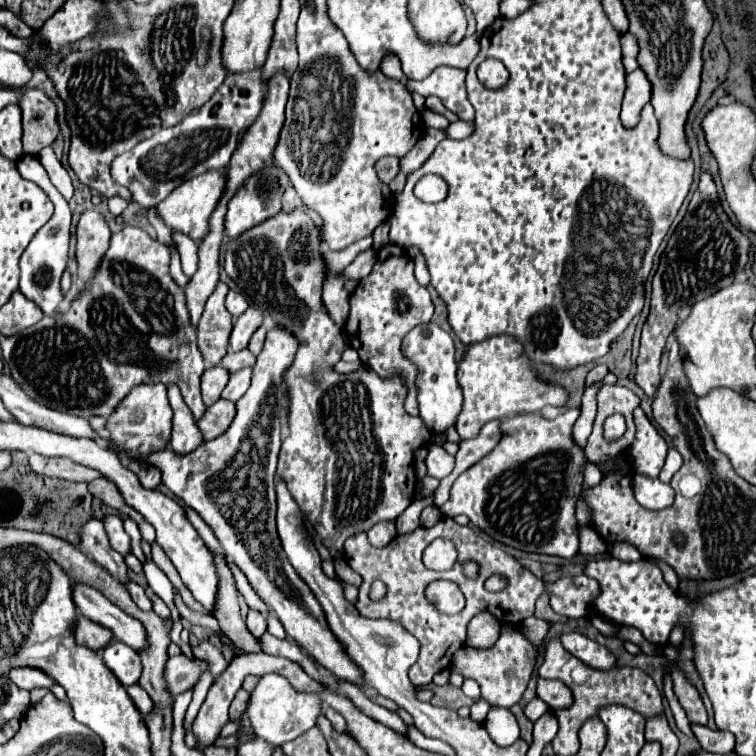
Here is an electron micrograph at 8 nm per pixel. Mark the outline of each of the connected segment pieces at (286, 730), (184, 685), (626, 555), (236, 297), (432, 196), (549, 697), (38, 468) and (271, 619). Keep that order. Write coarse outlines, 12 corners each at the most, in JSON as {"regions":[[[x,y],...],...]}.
{"regions":[[[280,674],[248,700],[254,734],[274,746],[304,734],[320,698]],[[168,658],[164,682],[172,696],[192,688],[206,662]],[[628,544],[610,546],[610,554],[622,562],[640,560],[640,552]],[[230,290],[226,310],[238,318],[248,308],[246,296]],[[429,174],[417,182],[414,194],[423,202],[446,198],[448,186]],[[536,680],[536,696],[552,710],[572,706],[572,692],[556,680]],[[30,454],[30,466],[42,476],[84,482],[102,476],[68,458]],[[274,612],[268,616],[268,634],[286,638],[280,620]]]}

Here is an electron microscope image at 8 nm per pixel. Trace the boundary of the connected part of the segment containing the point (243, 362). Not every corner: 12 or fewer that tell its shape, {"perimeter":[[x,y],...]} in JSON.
{"perimeter":[[250,350],[228,352],[220,366],[232,374],[254,366]]}

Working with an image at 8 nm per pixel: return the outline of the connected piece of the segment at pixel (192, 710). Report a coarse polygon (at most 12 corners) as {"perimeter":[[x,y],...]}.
{"perimeter":[[204,672],[193,689],[192,700],[184,718],[186,733],[204,702],[214,679]]}

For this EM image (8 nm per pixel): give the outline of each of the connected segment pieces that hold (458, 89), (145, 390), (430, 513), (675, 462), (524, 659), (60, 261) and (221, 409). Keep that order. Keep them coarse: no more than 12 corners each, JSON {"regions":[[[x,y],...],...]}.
{"regions":[[[440,68],[406,90],[438,96],[460,120],[474,122],[466,70]],[[162,382],[134,386],[108,416],[120,460],[162,450],[172,408]],[[436,506],[422,512],[422,526],[430,528],[442,518]],[[670,448],[660,480],[668,484],[682,466],[682,456]],[[504,624],[488,650],[460,648],[450,670],[492,706],[522,698],[536,652]],[[36,156],[18,172],[54,202],[20,258],[20,292],[44,314],[62,302],[70,208]],[[218,400],[196,420],[202,440],[208,442],[232,422],[232,402]]]}

